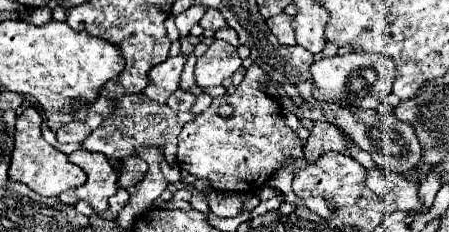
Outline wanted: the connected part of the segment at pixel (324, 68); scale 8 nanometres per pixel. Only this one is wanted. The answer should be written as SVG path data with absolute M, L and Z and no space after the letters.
M349 52L345 56L333 56L325 58L321 62L315 62L311 66L313 76L313 96L317 102L335 102L341 106L355 106L355 108L377 108L383 98L387 96L387 84L393 84L395 80L395 66L391 58L385 54L367 54L367 52Z

